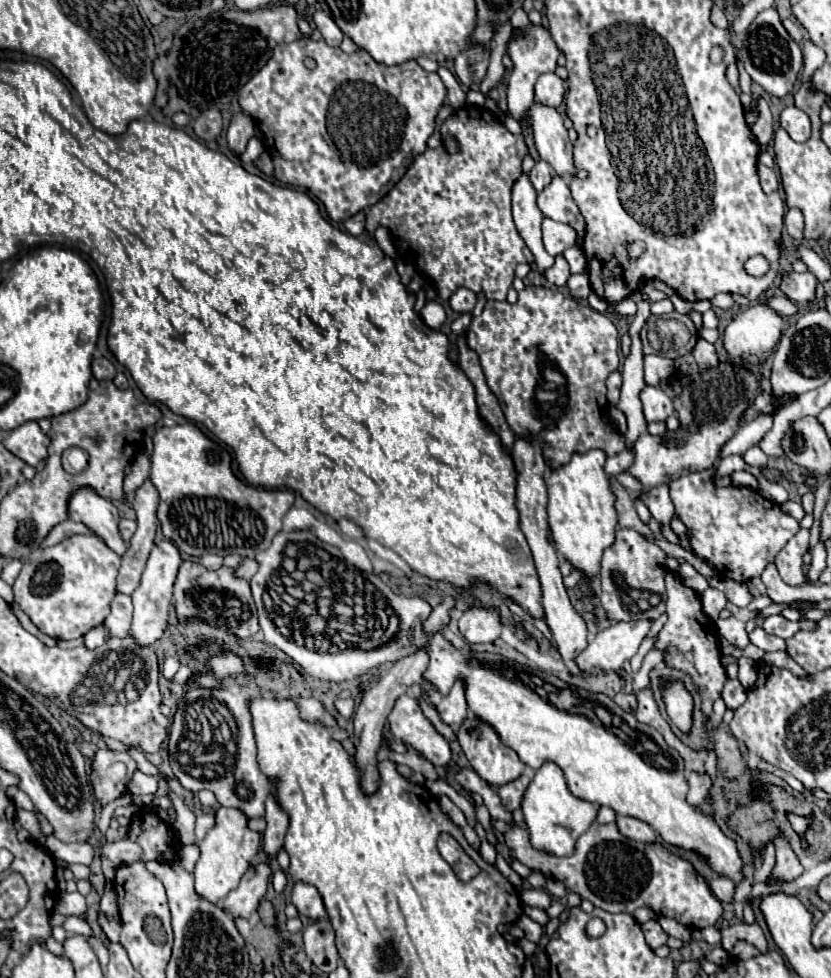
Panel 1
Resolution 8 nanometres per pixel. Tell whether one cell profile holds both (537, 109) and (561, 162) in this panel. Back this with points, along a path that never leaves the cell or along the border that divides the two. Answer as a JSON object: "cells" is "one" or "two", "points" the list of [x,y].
{"cells":"one","points":[[561,161]]}

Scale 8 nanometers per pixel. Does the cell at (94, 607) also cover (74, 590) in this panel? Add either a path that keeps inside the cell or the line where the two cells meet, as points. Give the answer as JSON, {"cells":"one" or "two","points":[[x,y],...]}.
{"cells":"one","points":[[89,593]]}

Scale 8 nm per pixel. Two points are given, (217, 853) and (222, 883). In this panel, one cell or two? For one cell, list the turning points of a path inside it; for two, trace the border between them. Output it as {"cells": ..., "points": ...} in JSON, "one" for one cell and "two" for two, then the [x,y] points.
{"cells":"one","points":[[225,868]]}

